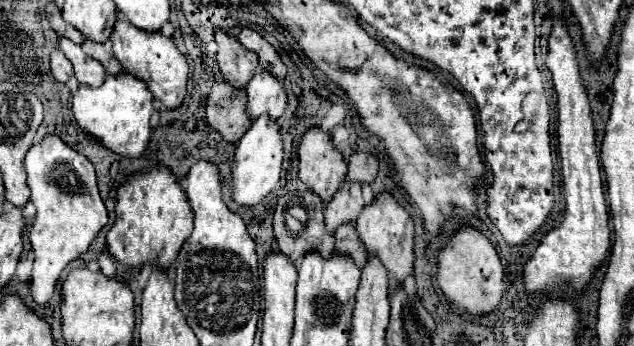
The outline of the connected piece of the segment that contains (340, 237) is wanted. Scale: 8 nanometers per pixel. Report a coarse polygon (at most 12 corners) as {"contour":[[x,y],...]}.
{"contour":[[353,223],[335,233],[335,251],[349,255],[359,269],[367,263]]}

